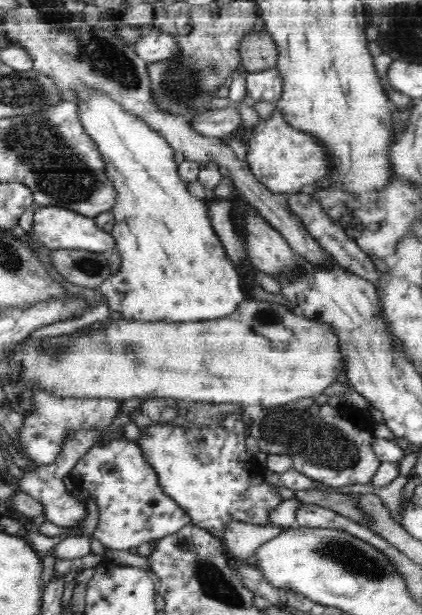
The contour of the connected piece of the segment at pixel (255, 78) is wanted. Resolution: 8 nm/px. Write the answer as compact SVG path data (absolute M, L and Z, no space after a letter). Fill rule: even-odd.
M276 68L260 72L247 72L247 94L256 102L271 102L281 99L284 80Z

